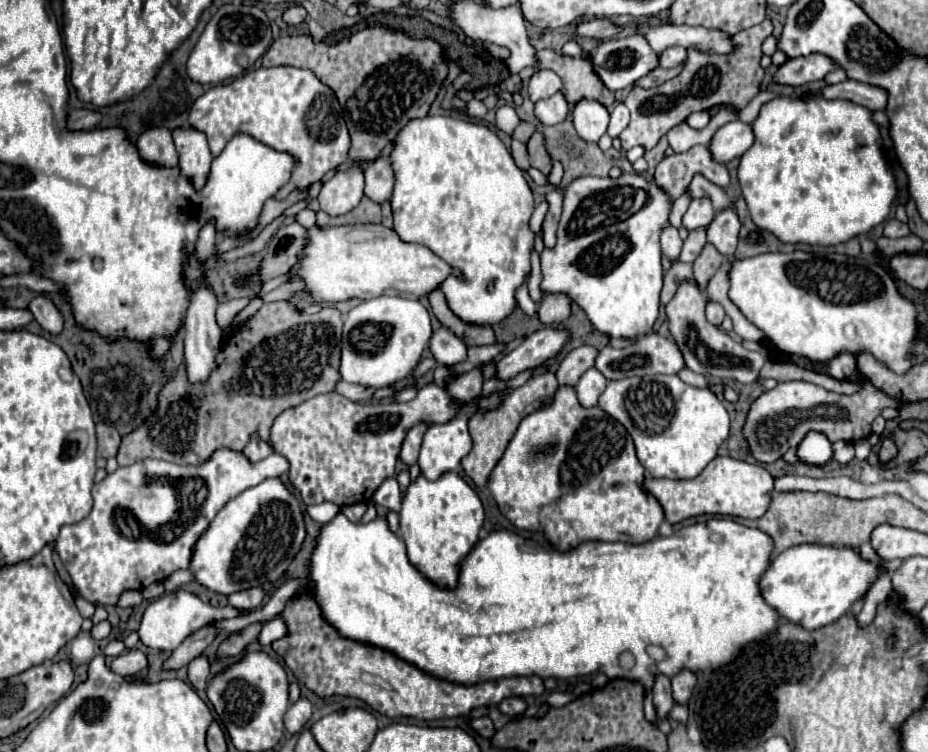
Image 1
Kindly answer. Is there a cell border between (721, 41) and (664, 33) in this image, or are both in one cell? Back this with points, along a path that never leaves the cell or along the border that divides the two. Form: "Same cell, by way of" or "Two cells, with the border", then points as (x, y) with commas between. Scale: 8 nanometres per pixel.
Same cell, by way of (692, 37)

